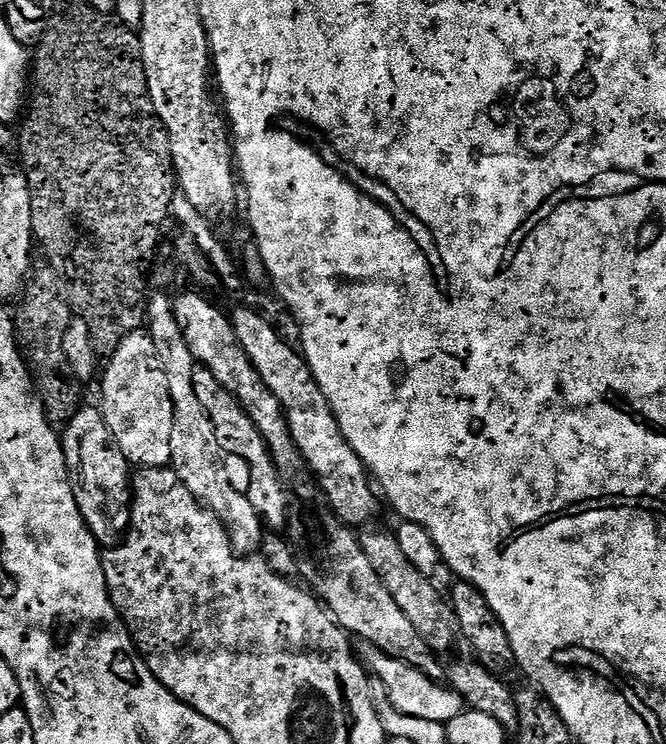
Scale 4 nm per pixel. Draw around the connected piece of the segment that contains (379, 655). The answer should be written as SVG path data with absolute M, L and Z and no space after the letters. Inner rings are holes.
M361 641L356 648L357 657L371 674L378 676L384 684L388 698L395 713L402 716L422 718L423 721L438 721L448 723L456 718L465 709L464 699L455 692L455 689L442 685L422 674L401 659L394 659L368 641Z

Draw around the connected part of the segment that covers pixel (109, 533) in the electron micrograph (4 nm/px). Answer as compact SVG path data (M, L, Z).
M82 406L62 428L64 457L68 467L68 481L74 490L78 510L92 531L96 543L101 546L115 546L124 538L132 522L132 477L130 463L114 434L111 433L101 409Z

